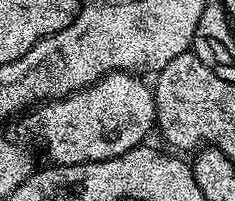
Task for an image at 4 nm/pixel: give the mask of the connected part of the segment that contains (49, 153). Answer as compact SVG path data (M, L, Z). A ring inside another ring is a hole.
M116 70L84 90L37 105L27 115L28 126L40 141L47 161L58 166L73 166L110 160L141 145L156 126L156 100L153 87L140 78L143 77Z

